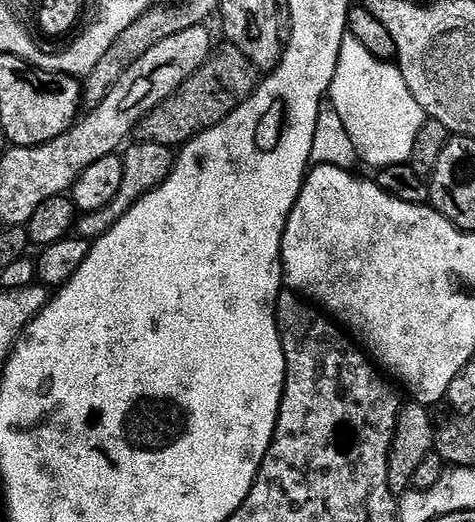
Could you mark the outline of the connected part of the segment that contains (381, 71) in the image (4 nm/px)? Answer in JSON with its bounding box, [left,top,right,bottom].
[329,33,425,169]

